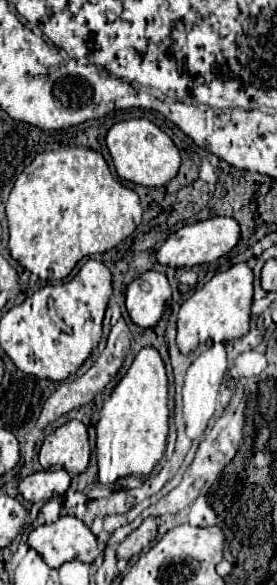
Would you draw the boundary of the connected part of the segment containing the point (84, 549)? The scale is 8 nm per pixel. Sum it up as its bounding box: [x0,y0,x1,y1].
[28,516,100,568]

